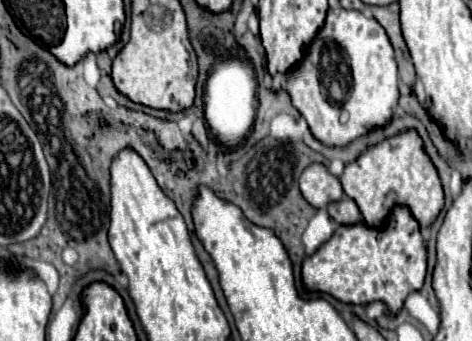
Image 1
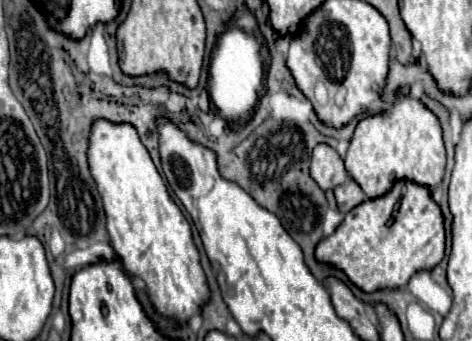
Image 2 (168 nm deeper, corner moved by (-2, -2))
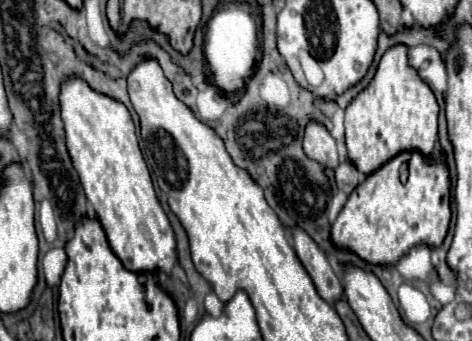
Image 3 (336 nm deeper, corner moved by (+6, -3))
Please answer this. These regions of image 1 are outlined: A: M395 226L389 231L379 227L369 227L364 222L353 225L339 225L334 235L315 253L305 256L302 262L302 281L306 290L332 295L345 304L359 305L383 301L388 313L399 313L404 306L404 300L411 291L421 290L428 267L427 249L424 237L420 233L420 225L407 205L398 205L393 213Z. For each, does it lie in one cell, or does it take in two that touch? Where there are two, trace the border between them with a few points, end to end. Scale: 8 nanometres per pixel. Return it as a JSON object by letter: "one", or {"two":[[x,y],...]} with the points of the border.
{"A":"one"}

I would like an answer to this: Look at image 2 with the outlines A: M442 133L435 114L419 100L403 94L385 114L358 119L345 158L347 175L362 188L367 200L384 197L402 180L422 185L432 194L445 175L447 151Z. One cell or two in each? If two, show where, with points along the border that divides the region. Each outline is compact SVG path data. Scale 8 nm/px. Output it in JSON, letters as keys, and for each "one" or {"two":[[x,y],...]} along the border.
{"A":"one"}

